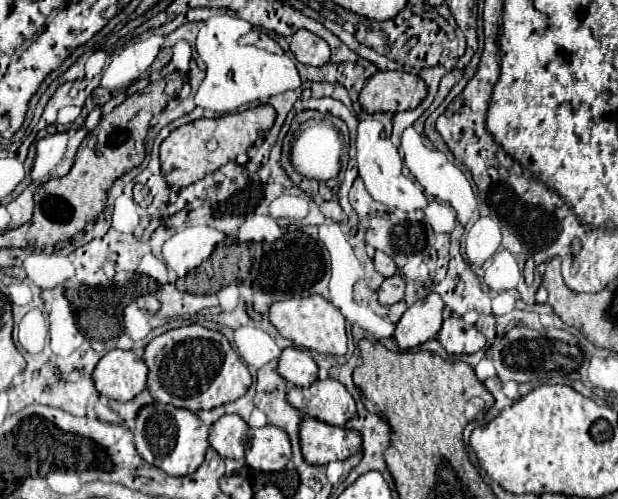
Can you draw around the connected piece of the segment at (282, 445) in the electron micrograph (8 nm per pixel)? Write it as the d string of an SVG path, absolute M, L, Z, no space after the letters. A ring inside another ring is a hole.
M262 426L254 428L250 434L250 444L246 450L246 464L258 472L280 472L286 468L292 450L290 438L282 428Z

